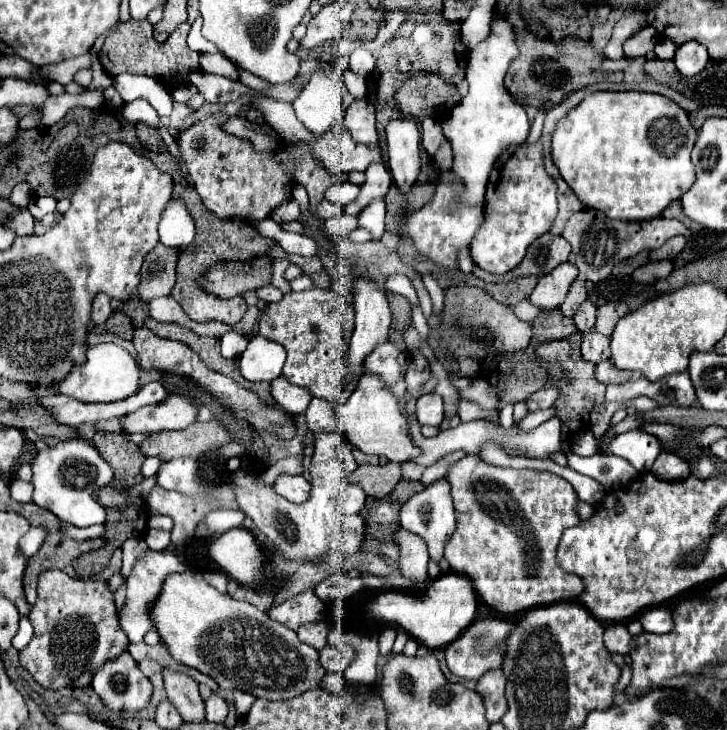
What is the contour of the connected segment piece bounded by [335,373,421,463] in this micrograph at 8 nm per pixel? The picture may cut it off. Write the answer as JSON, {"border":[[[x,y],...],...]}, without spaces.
{"border":[[[363,373],[351,397],[337,407],[337,419],[347,441],[367,455],[383,455],[395,463],[407,463],[421,455],[421,449],[413,443],[407,429],[407,421],[399,411],[397,397],[387,383],[373,373]]]}

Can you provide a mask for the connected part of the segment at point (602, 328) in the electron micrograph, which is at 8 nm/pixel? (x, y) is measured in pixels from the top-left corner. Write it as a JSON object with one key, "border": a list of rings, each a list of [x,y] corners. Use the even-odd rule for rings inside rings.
{"border":[[[617,301],[617,303],[605,303],[597,309],[597,321],[595,321],[595,331],[599,331],[601,335],[611,335],[617,321],[621,317],[625,317],[629,313],[627,305],[623,301]]]}

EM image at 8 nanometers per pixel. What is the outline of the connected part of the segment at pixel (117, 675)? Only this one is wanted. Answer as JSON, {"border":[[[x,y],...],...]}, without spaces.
{"border":[[[129,651],[109,659],[93,675],[91,687],[109,709],[127,713],[143,709],[153,693],[151,681],[139,671]]]}

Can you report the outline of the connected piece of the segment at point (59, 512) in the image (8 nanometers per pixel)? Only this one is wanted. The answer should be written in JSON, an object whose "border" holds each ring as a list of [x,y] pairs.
{"border":[[[85,439],[61,441],[35,455],[33,469],[33,503],[51,511],[61,521],[75,527],[89,527],[105,521],[105,507],[95,499],[97,491],[113,481],[113,469],[99,455],[93,443]]]}

